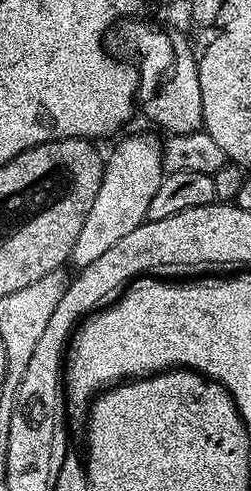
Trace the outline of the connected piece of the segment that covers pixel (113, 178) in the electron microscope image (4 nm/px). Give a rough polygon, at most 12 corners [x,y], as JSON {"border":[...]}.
{"border":[[129,137],[105,163],[71,261],[86,269],[146,221],[161,149]]}

